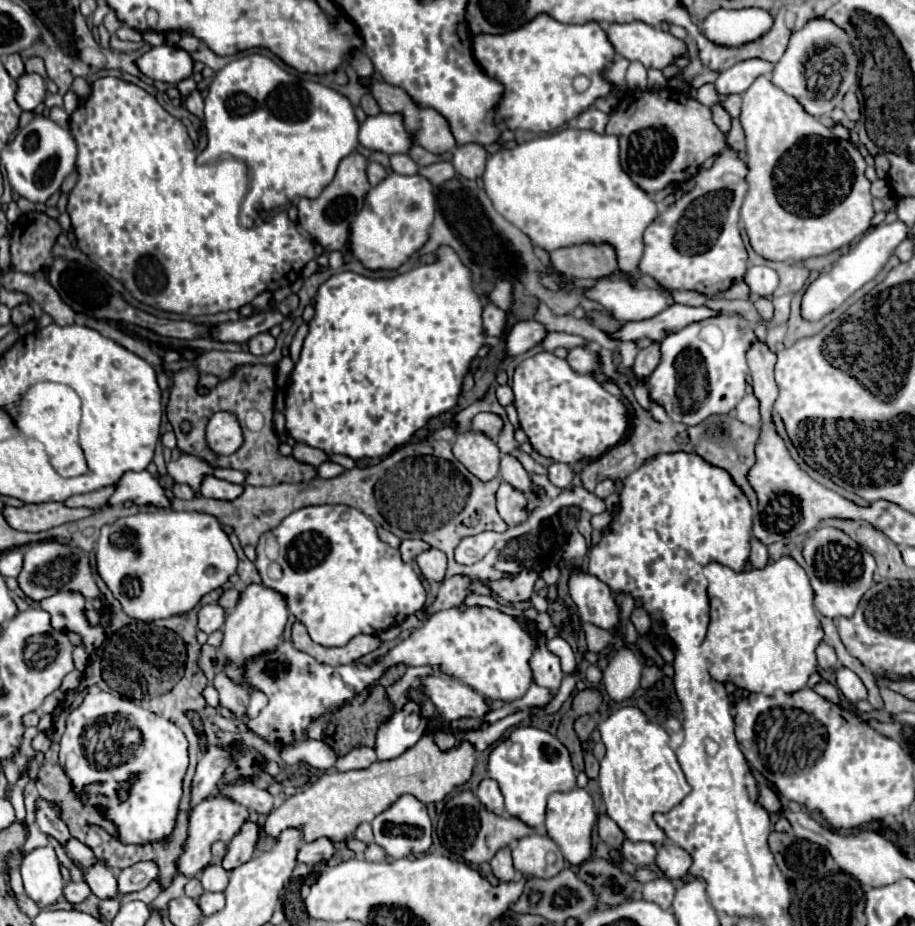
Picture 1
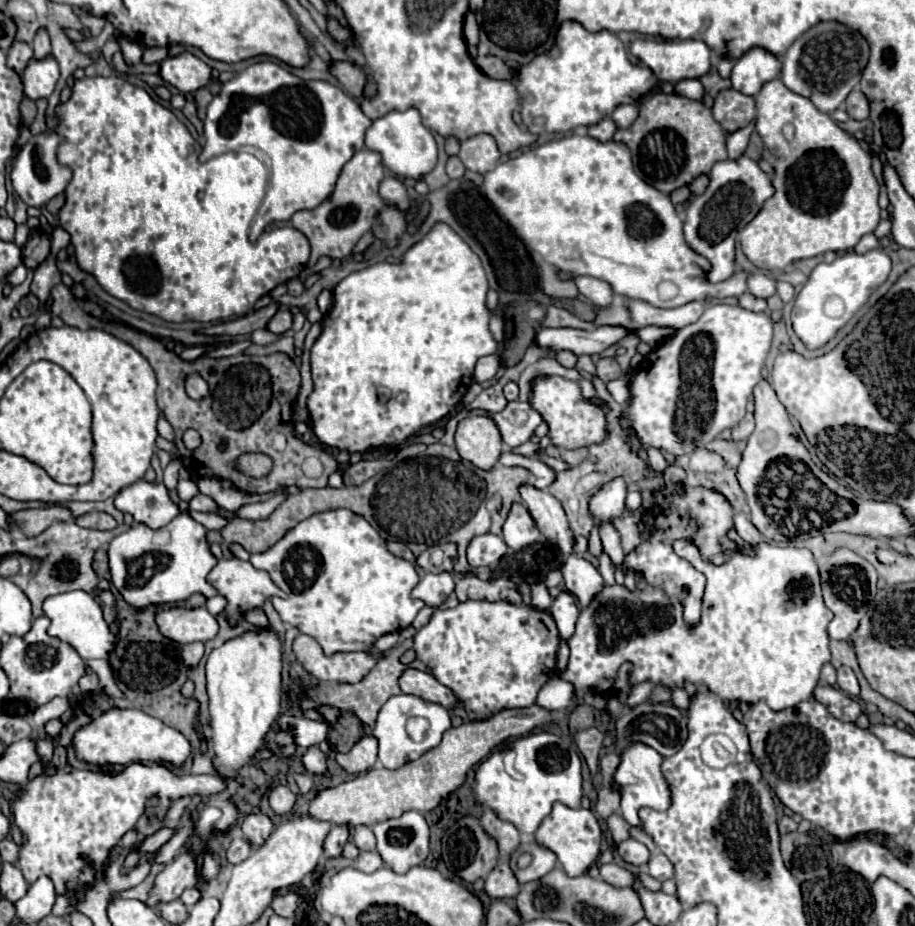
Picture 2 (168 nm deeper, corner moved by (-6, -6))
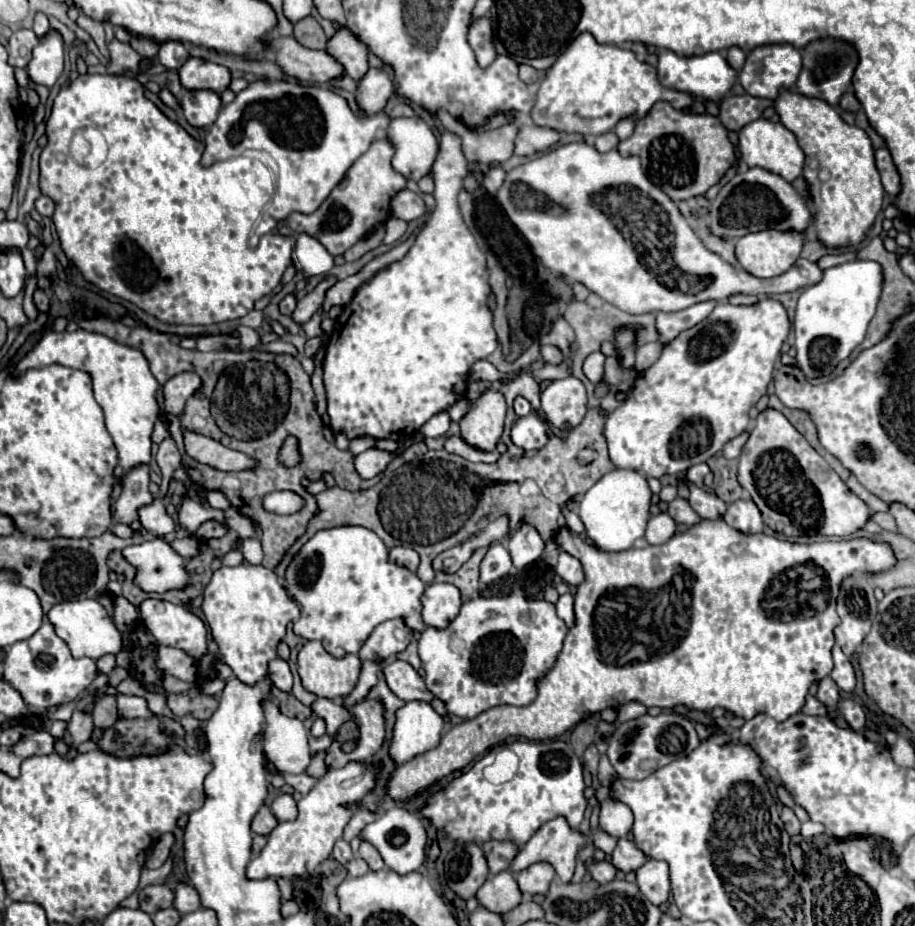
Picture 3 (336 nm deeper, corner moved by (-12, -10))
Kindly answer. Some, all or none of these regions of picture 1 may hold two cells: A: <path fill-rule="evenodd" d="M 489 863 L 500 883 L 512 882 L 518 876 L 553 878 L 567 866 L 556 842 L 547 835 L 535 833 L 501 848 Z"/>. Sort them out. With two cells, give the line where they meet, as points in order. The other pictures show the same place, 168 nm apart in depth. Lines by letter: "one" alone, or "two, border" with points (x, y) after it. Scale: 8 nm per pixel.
A: two, border (511, 846), (512, 865), (518, 875)

